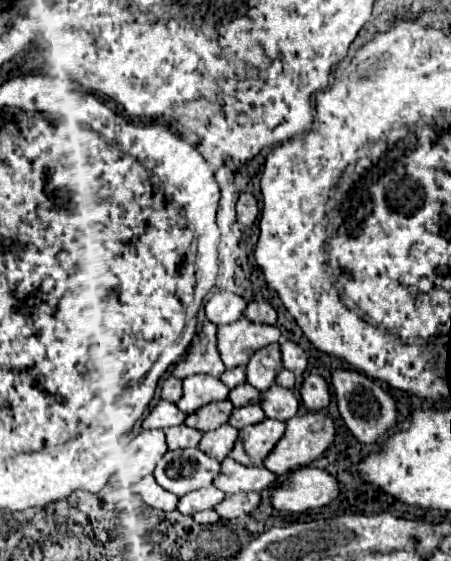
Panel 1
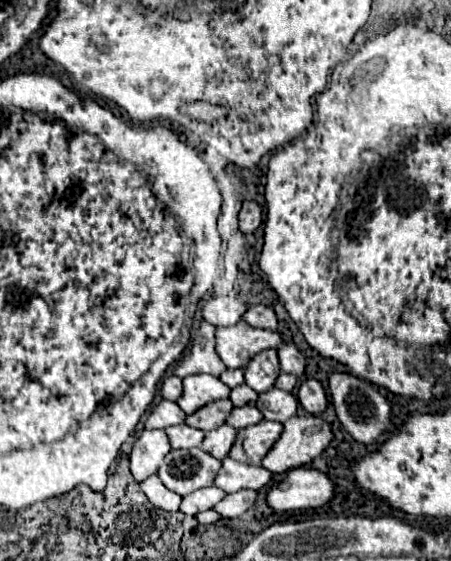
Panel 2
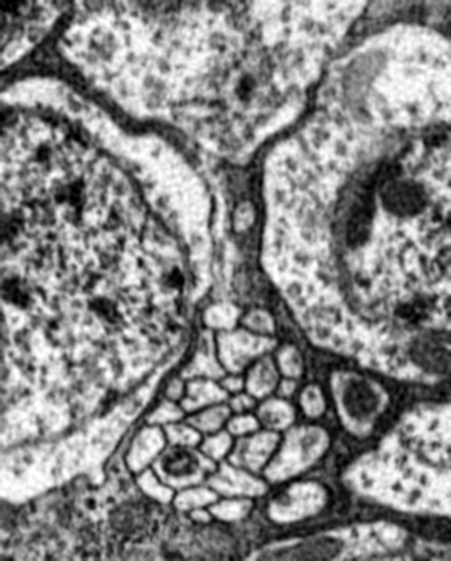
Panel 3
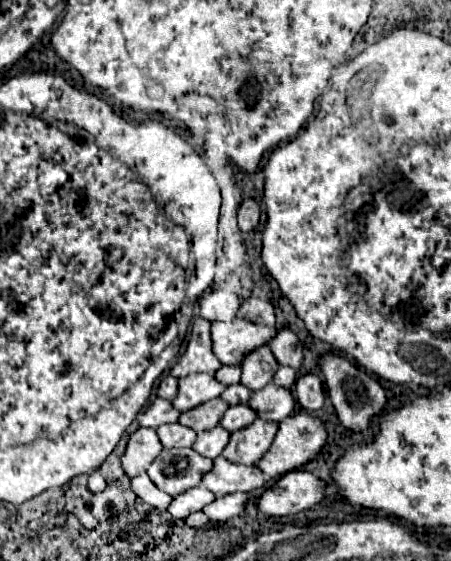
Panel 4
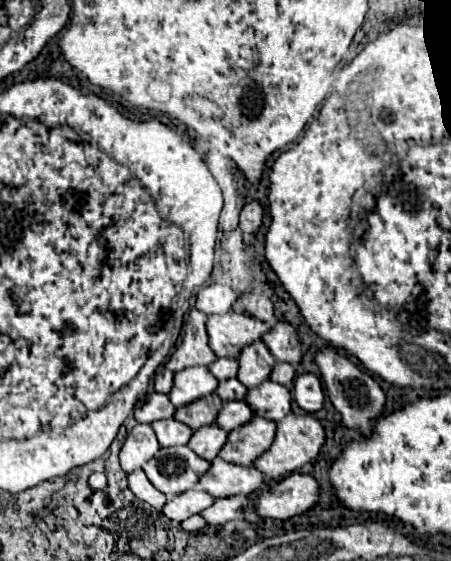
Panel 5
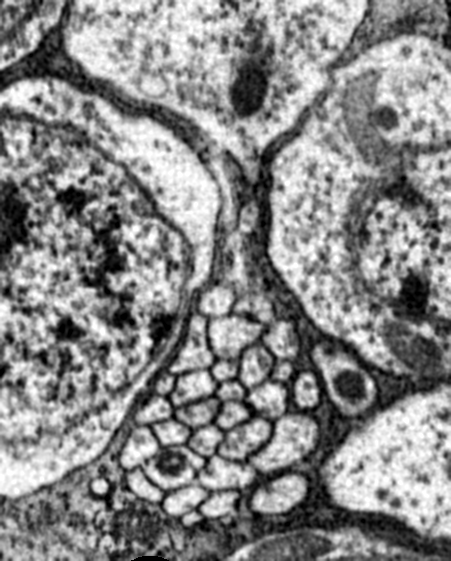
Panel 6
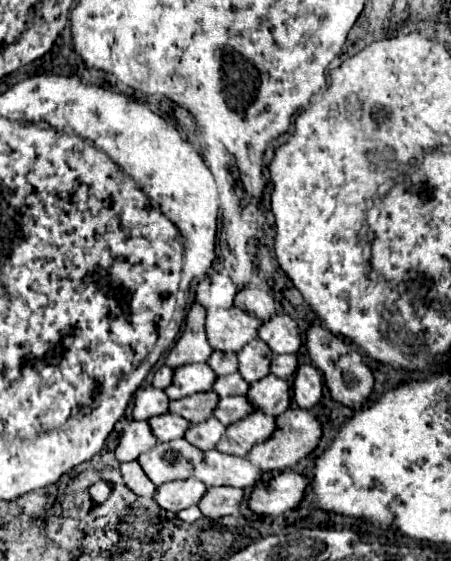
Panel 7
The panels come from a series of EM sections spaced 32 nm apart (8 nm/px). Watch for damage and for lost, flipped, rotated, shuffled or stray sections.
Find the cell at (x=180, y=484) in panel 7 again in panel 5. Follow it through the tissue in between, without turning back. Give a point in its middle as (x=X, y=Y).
(x=193, y=502)

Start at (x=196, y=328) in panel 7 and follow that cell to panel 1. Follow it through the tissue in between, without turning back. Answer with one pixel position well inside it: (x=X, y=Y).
(x=203, y=360)

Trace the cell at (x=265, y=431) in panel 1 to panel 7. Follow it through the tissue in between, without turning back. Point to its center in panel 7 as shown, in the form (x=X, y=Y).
(x=257, y=427)

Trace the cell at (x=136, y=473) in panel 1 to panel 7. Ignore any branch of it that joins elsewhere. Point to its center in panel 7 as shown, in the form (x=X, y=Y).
(x=137, y=437)

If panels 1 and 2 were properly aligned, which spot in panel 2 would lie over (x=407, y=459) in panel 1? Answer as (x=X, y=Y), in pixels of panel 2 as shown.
(x=409, y=464)

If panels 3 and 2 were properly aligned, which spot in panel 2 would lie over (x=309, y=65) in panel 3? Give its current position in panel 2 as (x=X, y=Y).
(x=313, y=74)

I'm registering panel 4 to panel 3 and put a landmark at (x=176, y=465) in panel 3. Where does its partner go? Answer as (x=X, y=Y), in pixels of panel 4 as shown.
(x=174, y=470)

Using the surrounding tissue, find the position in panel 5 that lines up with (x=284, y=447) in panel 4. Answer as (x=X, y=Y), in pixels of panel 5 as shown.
(x=286, y=449)

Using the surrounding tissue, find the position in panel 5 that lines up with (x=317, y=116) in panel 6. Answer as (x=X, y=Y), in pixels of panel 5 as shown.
(x=318, y=122)

